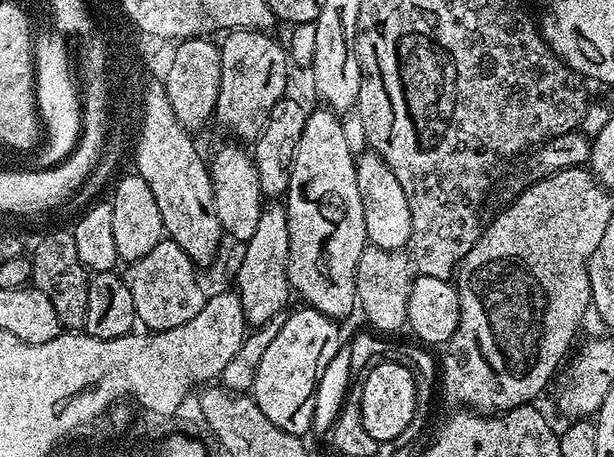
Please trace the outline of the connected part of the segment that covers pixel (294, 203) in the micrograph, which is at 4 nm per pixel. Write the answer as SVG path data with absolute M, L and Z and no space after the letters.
M319 109L320 111L309 110L308 120L302 129L302 135L298 137L298 145L294 149L292 158L292 168L290 169L290 181L286 192L286 206L288 209L288 228L290 229L290 249L288 250L288 281L293 292L296 291L304 298L303 302L316 311L321 311L323 315L328 315L337 321L344 321L344 318L358 307L356 297L356 270L358 261L362 257L364 248L369 246L367 237L366 223L363 220L362 200L358 195L358 184L356 173L356 160L346 146L346 137L342 133L340 124L341 116L331 109Z

